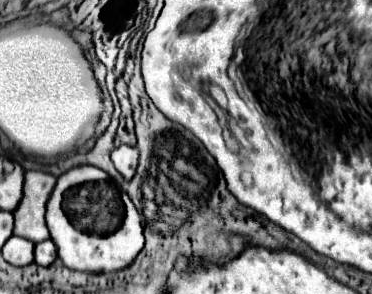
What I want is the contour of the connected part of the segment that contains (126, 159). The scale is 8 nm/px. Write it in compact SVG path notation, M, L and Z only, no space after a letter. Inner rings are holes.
M119 146L111 152L111 160L115 164L115 168L123 174L125 180L131 180L137 168L137 148L135 146Z

